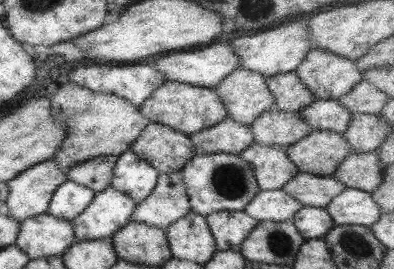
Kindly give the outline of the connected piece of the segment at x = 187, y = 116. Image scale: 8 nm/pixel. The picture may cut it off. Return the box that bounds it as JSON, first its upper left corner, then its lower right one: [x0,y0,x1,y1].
[137,81,226,135]

